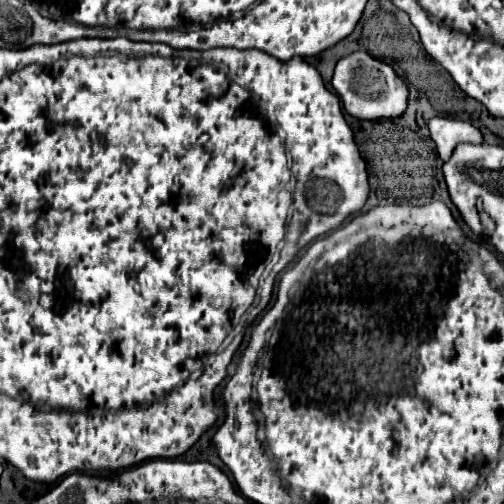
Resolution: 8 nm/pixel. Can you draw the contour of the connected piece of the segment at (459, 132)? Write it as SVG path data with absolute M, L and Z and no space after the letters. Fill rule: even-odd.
M432 118L428 122L428 130L430 130L430 138L434 140L436 150L444 162L452 156L456 144L462 144L462 142L484 144L480 130L468 122L450 120L450 118Z

